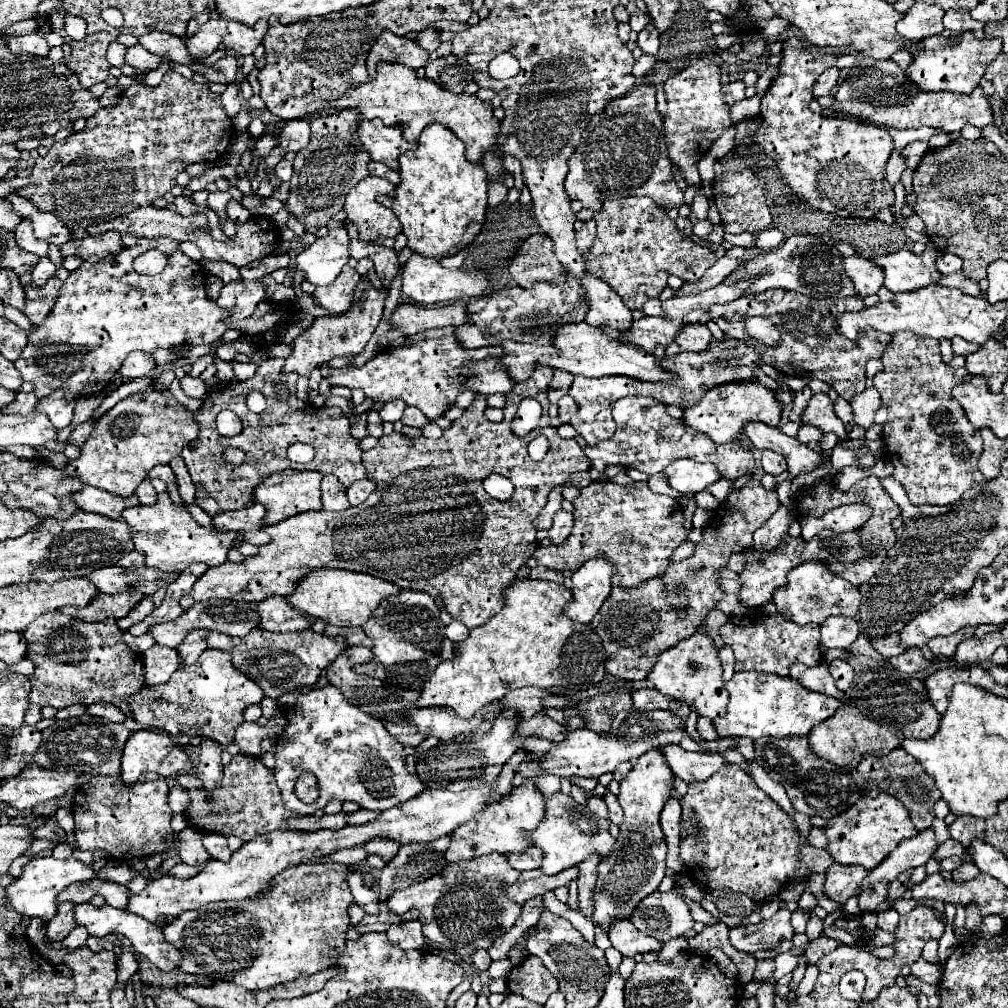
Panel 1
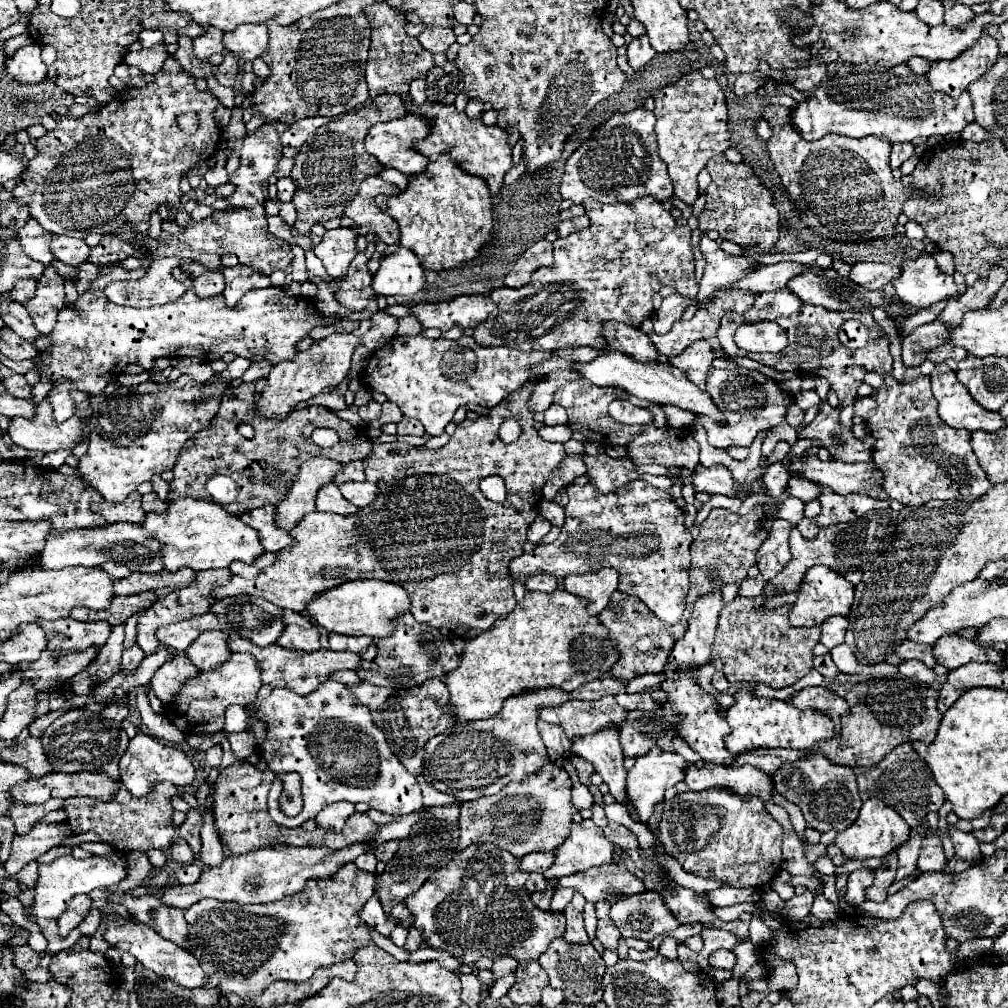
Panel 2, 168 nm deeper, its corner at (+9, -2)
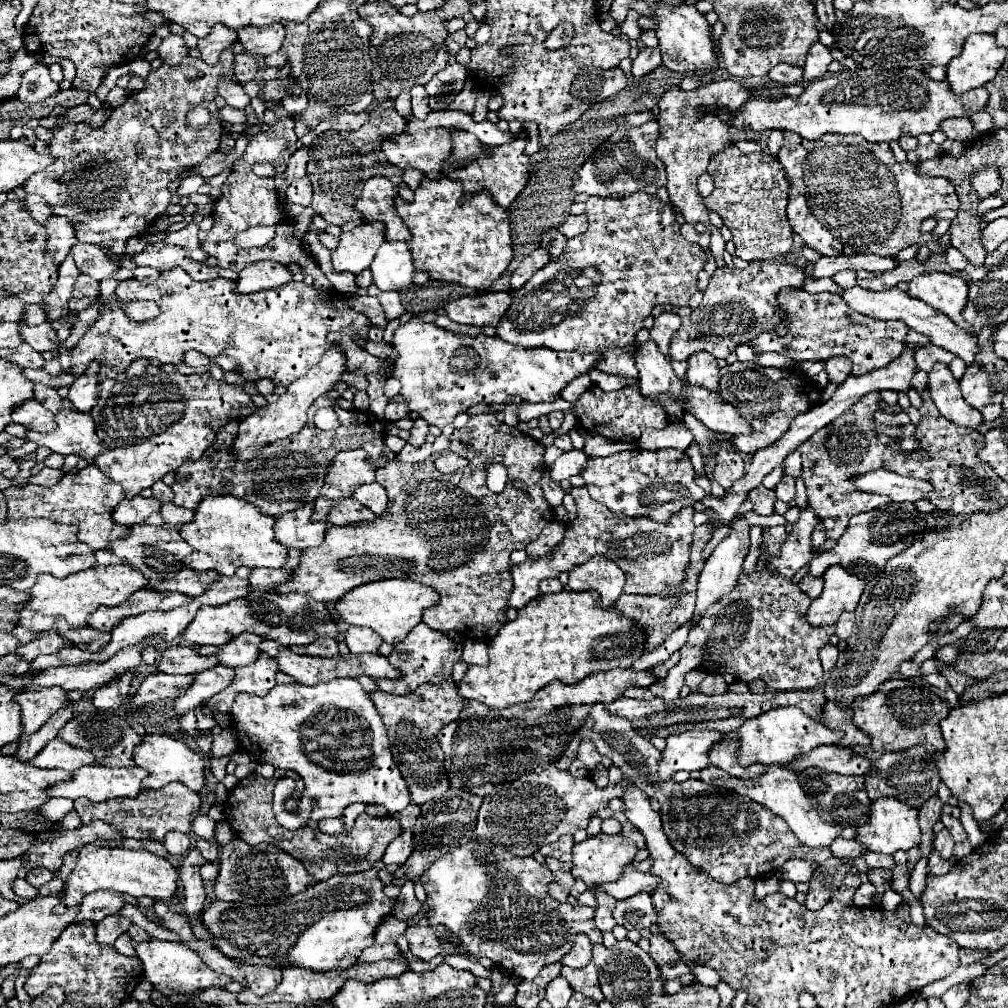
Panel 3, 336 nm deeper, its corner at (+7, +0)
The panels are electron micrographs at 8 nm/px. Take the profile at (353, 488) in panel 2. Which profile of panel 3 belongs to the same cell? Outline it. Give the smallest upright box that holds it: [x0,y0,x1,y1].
[354,482,388,516]

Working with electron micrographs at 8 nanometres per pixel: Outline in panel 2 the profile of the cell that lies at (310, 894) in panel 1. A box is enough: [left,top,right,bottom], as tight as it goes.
[186,862,376,998]

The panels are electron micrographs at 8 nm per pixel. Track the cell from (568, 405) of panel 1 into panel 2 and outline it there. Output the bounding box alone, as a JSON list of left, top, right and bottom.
[544,404,566,426]

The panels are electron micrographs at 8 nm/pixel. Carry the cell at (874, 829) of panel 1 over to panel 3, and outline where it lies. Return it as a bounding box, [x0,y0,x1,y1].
[858,798,920,854]

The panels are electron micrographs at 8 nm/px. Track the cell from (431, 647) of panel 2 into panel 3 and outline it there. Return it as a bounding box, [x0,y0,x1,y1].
[376,622,462,696]

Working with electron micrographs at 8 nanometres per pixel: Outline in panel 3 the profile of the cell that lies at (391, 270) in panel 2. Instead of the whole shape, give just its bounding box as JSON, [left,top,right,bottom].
[370,242,414,290]

